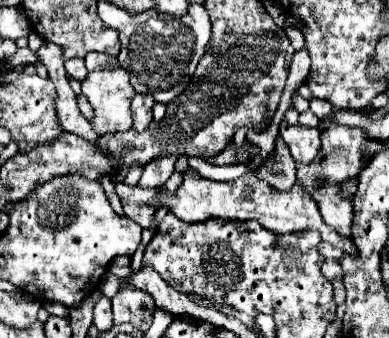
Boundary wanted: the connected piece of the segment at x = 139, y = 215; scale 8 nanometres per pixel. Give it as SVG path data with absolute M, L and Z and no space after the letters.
M119 182L115 186L123 208L125 208L125 216L135 220L143 230L145 228L153 228L157 232L157 224L155 224L155 212L159 208L155 208L155 204L151 204L151 200L155 200L155 190L143 190L143 188L129 188L127 184Z

